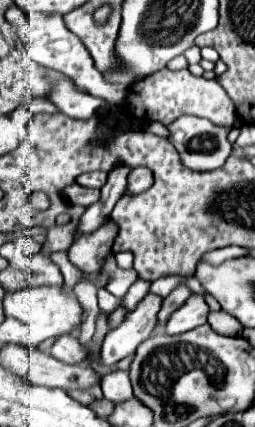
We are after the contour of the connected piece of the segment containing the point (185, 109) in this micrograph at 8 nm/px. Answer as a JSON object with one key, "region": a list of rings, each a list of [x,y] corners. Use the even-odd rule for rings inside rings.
{"region":[[[161,69],[153,75],[143,77],[141,81],[133,83],[127,89],[123,103],[137,119],[159,121],[165,127],[171,125],[181,115],[207,115],[209,121],[225,127],[233,127],[233,121],[237,117],[233,101],[229,99],[227,91],[215,79],[209,81],[203,77],[195,77],[189,73],[189,69],[183,69],[183,71]]]}

